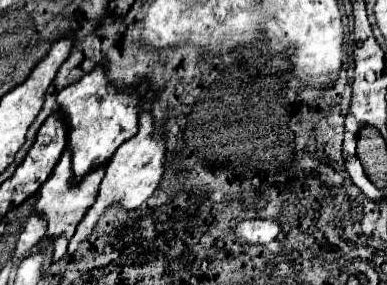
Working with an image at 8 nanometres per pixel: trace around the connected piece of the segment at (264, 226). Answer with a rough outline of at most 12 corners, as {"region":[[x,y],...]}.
{"region":[[242,220],[234,236],[246,244],[270,244],[276,220]]}

